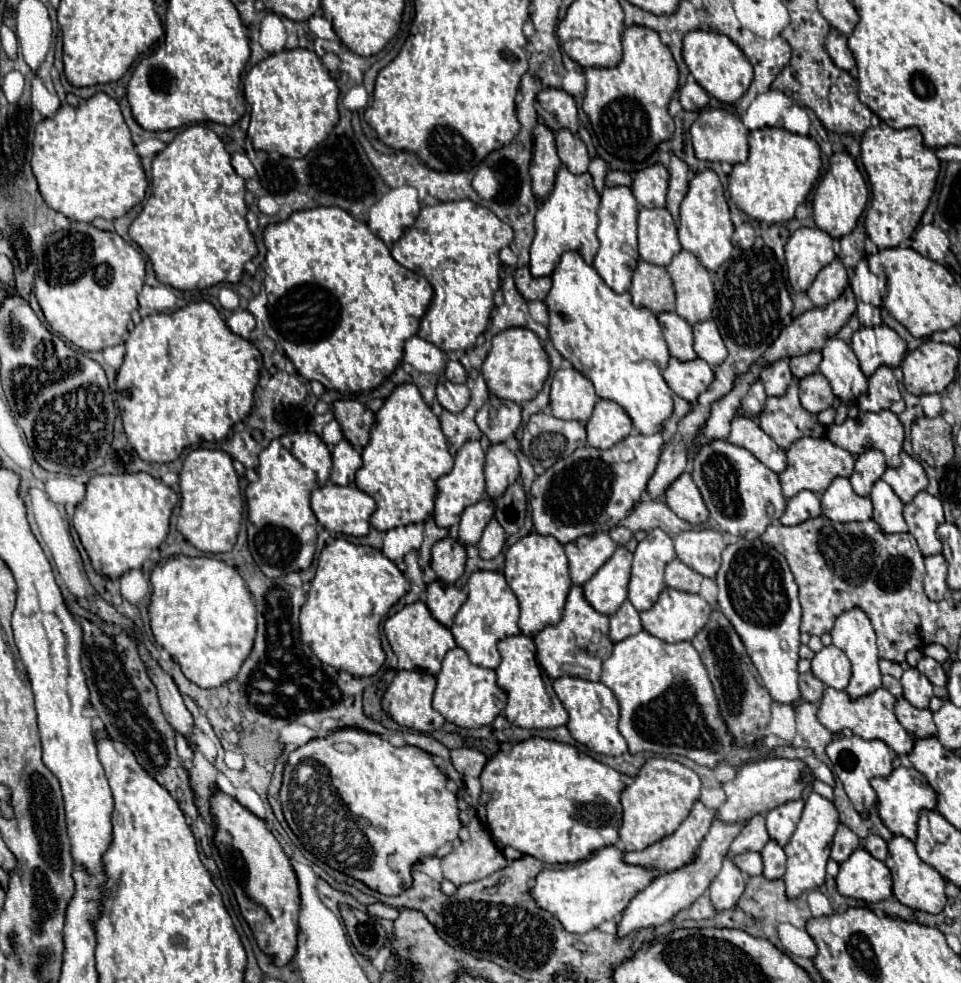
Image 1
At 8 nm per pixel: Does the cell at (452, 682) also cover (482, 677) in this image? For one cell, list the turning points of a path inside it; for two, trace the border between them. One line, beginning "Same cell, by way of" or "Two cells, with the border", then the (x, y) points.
Same cell, by way of (466, 675)

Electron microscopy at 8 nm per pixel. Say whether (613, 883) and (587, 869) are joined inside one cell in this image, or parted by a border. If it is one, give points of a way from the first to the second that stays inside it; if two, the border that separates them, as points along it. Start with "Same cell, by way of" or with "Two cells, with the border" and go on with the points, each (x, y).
Same cell, by way of (601, 881)

